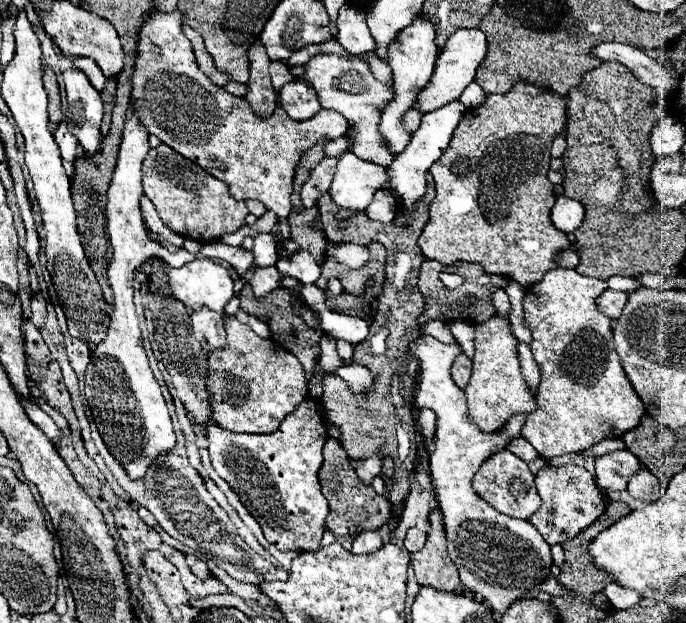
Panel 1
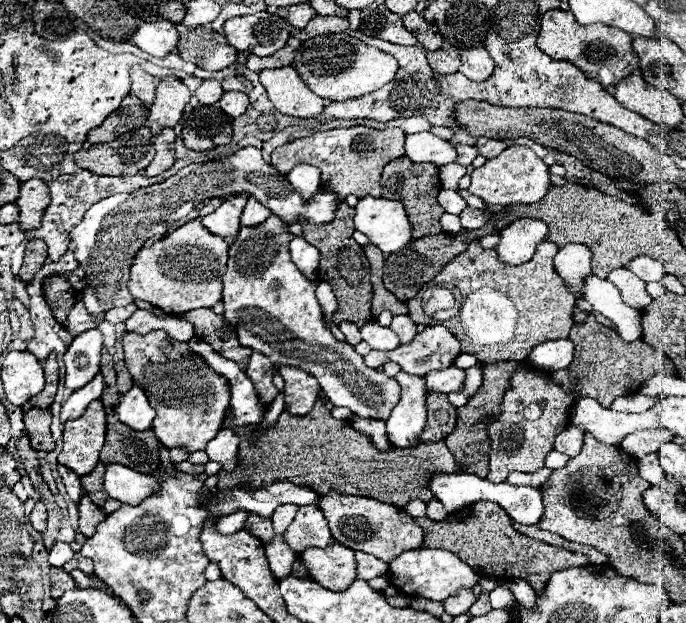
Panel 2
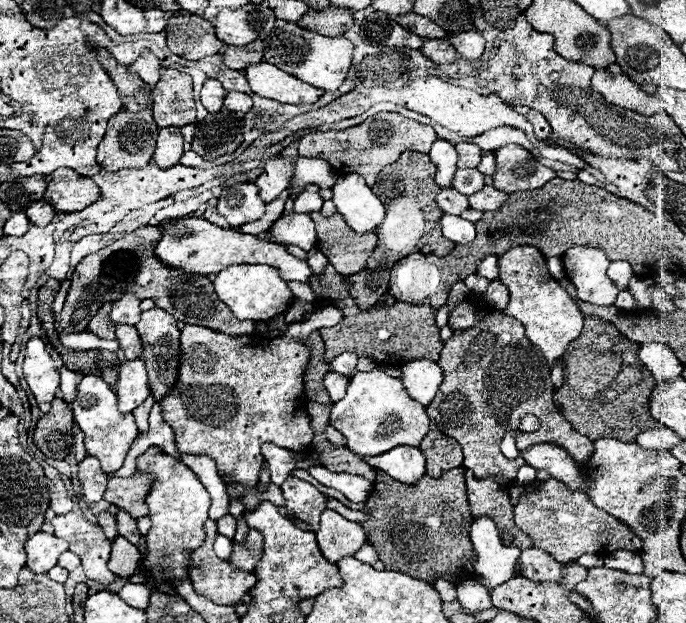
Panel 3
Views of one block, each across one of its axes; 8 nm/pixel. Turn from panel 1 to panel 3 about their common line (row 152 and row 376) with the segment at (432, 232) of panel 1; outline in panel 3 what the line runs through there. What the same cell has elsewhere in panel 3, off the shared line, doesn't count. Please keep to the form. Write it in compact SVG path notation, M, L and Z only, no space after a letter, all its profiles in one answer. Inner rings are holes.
M488 310L484 314L484 320L480 320L478 324L474 324L468 330L456 330L454 336L450 340L446 340L446 344L440 352L438 366L442 368L444 380L440 384L436 398L426 408L426 414L430 416L430 420L436 422L440 432L458 440L458 444L462 446L462 452L464 452L464 466L470 468L476 478L494 478L500 484L510 484L516 480L518 468L524 466L526 462L520 456L510 460L500 452L500 442L502 442L506 432L516 432L516 448L520 452L530 448L530 446L548 442L548 444L562 446L578 462L584 462L590 458L592 448L594 448L592 442L586 436L574 432L574 428L554 408L550 364L548 364L548 360L544 360L544 356L540 356L538 348L532 348L530 340L524 336L524 326L516 318L506 316L500 310ZM526 414L538 416L540 430L536 430L536 432L520 432L518 430L520 418Z

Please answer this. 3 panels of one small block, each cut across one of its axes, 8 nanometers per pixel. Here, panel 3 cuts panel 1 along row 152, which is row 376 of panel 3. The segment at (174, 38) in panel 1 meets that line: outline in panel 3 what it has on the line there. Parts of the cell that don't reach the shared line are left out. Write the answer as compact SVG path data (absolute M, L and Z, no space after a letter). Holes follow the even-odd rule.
M320 308L314 310L310 320L292 324L282 338L264 340L260 336L228 336L204 326L186 326L180 338L180 374L176 388L160 402L164 420L172 426L176 446L182 454L202 454L210 456L218 464L218 472L230 476L234 482L244 486L256 486L260 478L262 454L260 446L264 442L272 442L280 448L288 450L304 450L312 438L314 430L310 426L306 396L302 390L302 374L308 368L310 350L302 344L302 340L324 326L334 326L342 320L342 312L336 308Z

